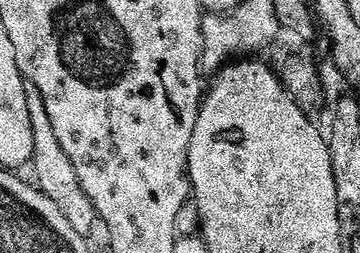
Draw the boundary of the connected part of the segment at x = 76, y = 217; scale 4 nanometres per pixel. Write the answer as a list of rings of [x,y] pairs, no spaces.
[[[26,80],[25,92],[27,93],[28,113],[31,115],[32,131],[35,137],[35,149],[33,150],[33,169],[35,169],[35,181],[45,194],[49,195],[66,211],[73,226],[83,237],[92,236],[93,227],[98,224],[99,216],[94,208],[94,203],[82,187],[77,170],[67,153],[63,151],[55,129],[51,124],[51,117],[47,114],[46,102],[43,101],[43,93],[34,82]]]

